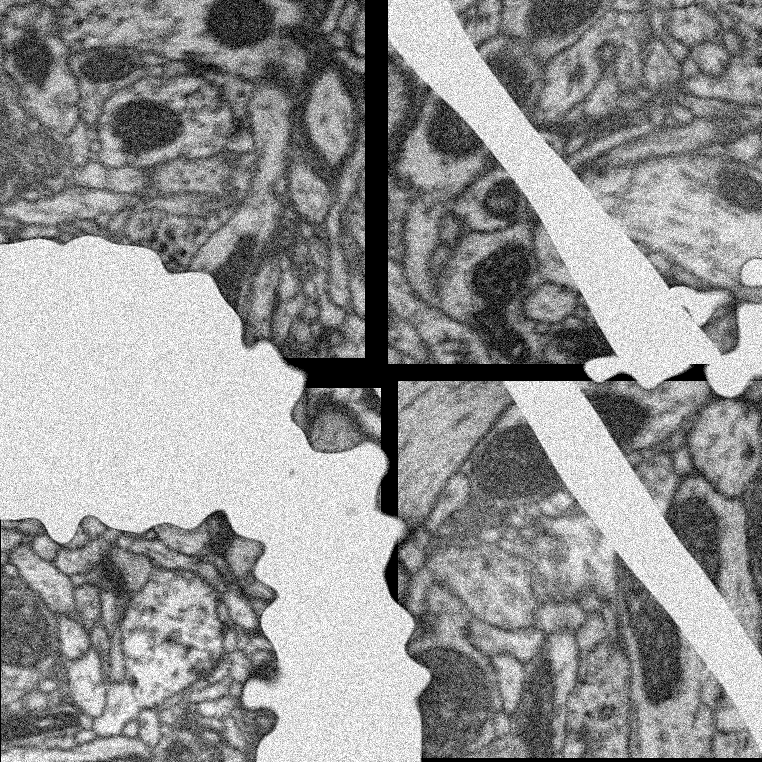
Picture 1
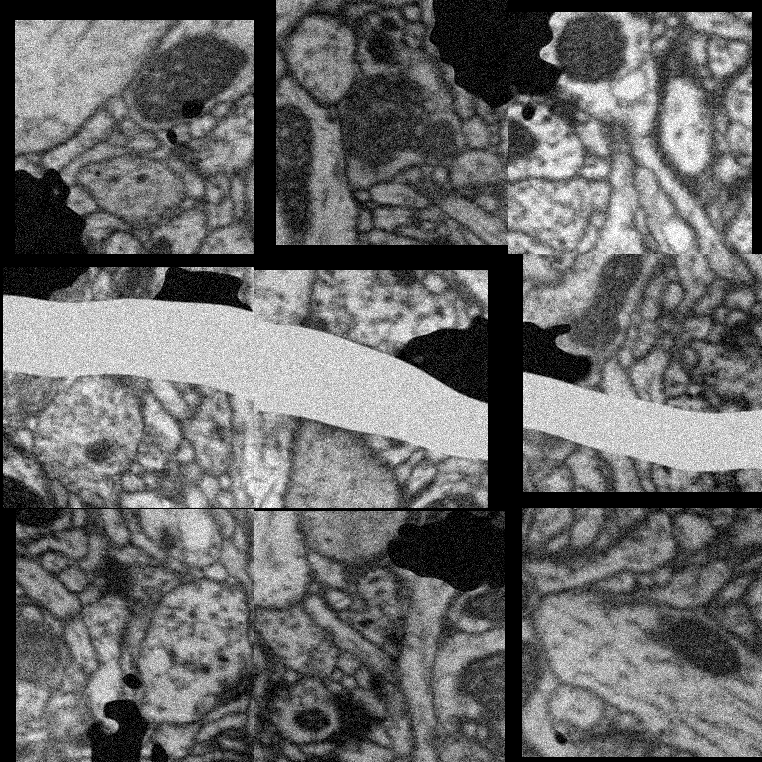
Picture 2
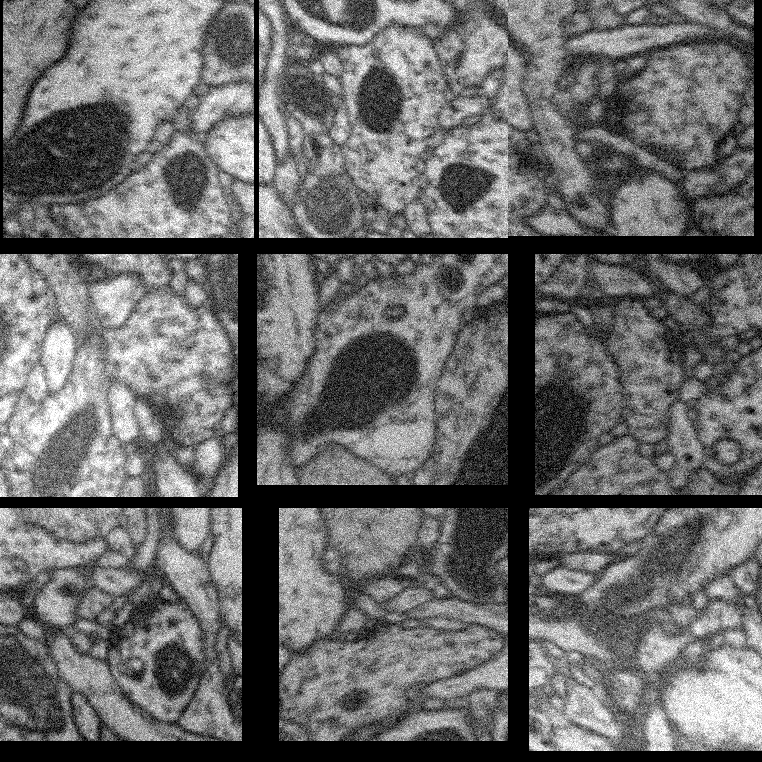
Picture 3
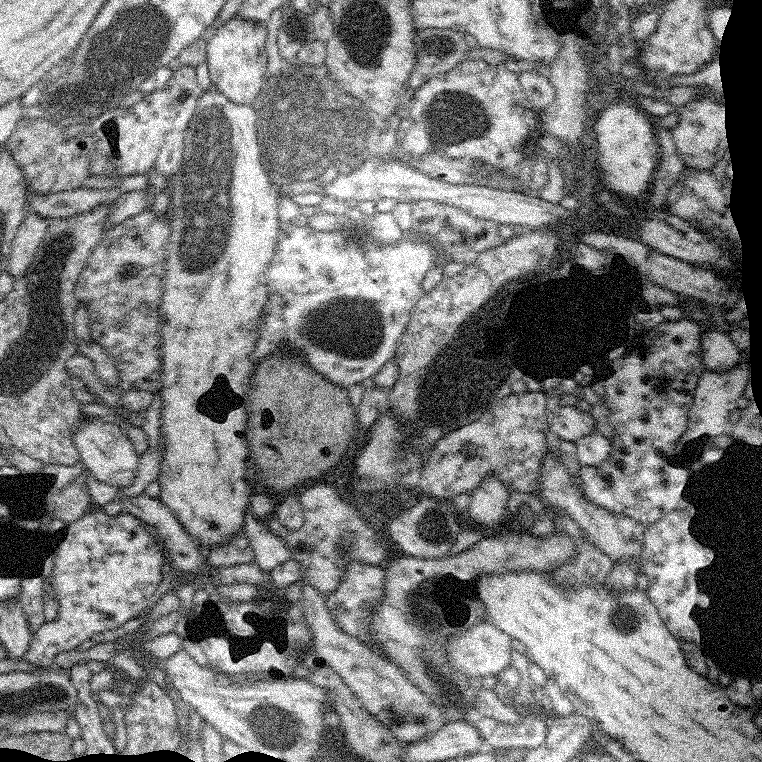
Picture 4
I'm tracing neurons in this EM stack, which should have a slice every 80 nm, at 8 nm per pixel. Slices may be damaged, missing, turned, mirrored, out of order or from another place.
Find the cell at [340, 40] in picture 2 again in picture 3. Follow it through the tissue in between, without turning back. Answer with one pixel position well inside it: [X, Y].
[241, 149]

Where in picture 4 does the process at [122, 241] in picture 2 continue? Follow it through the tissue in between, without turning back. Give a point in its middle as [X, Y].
[29, 237]

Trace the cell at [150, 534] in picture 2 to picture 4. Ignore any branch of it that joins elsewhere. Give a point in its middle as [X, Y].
[105, 451]

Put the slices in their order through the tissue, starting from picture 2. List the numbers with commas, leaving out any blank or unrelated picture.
2, 1, 4, 3

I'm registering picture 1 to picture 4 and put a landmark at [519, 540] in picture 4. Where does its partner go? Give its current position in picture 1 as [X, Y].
[634, 146]

